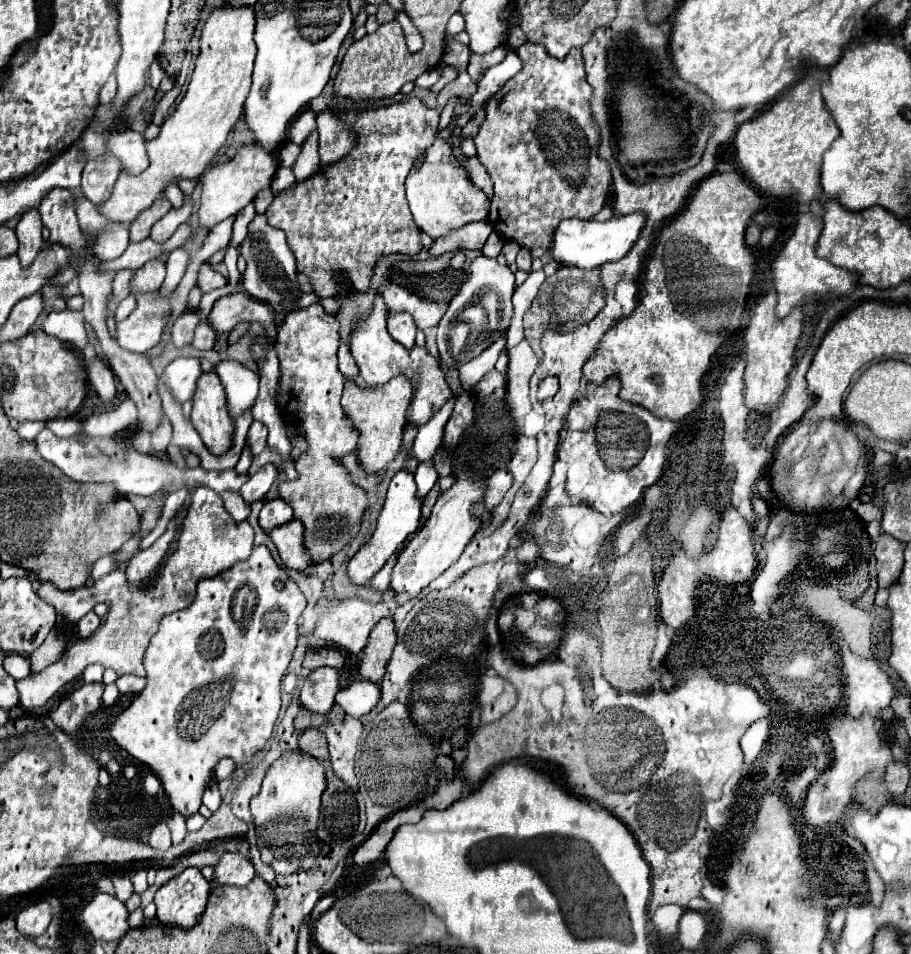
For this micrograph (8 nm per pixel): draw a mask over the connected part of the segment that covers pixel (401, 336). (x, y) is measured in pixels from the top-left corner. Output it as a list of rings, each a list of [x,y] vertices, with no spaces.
[[[396,313],[388,317],[388,333],[394,341],[402,343],[406,349],[414,347],[416,339],[416,325],[410,313]]]

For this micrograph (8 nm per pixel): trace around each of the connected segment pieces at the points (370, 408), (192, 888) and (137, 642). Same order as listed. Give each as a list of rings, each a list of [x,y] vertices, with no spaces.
[[[394,377],[386,385],[380,385],[376,389],[364,389],[352,381],[346,381],[342,405],[348,419],[352,419],[352,425],[358,431],[358,463],[362,465],[364,473],[380,473],[386,469],[394,457],[400,451],[402,431],[406,425],[406,413],[412,401],[412,383],[408,377]]]
[[[186,869],[170,883],[158,889],[154,903],[158,907],[158,921],[162,925],[192,929],[200,923],[200,915],[208,905],[210,883],[200,869]]]
[[[198,487],[194,493],[192,493],[192,501],[188,508],[188,513],[183,520],[182,527],[178,535],[178,546],[176,551],[171,553],[164,564],[164,571],[156,583],[156,589],[148,589],[148,591],[142,591],[142,589],[136,589],[132,585],[126,583],[126,575],[122,569],[118,571],[112,571],[108,575],[104,575],[102,579],[94,581],[92,587],[80,587],[80,589],[74,589],[74,591],[58,591],[52,583],[38,583],[38,595],[52,603],[56,607],[56,612],[62,617],[63,620],[68,622],[77,622],[86,613],[93,610],[96,603],[106,603],[110,607],[108,611],[108,617],[105,618],[105,623],[100,625],[100,629],[84,639],[84,641],[78,641],[74,644],[74,647],[68,651],[68,655],[64,659],[60,659],[58,663],[52,663],[50,667],[46,667],[42,673],[36,673],[36,675],[28,675],[26,679],[20,679],[16,683],[18,687],[18,693],[20,693],[20,703],[22,707],[26,709],[34,709],[34,707],[42,707],[60,687],[64,687],[66,683],[70,683],[72,679],[76,679],[78,675],[82,675],[82,671],[86,669],[89,664],[102,663],[104,667],[112,667],[118,675],[128,675],[128,673],[134,673],[134,675],[144,675],[144,651],[152,639],[152,635],[156,633],[156,627],[160,625],[160,619],[168,613],[174,613],[182,607],[188,607],[188,603],[192,603],[192,597],[196,595],[196,583],[204,577],[210,577],[210,575],[218,575],[220,571],[232,567],[236,561],[244,561],[248,559],[250,551],[252,551],[252,543],[254,543],[254,531],[250,527],[248,521],[242,521],[242,523],[236,523],[230,513],[224,509],[224,501],[220,499],[218,493],[214,493],[212,489],[208,487]]]

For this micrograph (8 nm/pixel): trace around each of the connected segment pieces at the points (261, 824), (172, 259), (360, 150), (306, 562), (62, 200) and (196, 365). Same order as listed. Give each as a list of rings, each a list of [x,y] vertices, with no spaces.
[[[292,751],[268,769],[260,795],[250,801],[262,861],[268,863],[276,873],[292,875],[292,871],[298,869],[310,871],[314,859],[320,855],[318,837],[314,835],[318,831],[320,797],[324,793],[324,787],[324,767],[314,757]]]
[[[176,249],[170,253],[168,261],[166,261],[166,279],[164,279],[164,285],[162,285],[162,291],[170,291],[170,289],[176,289],[180,279],[184,277],[186,273],[186,267],[188,267],[188,251],[186,249]]]
[[[410,97],[388,107],[352,111],[348,113],[348,117],[342,119],[350,129],[354,129],[358,137],[354,149],[342,161],[320,167],[306,181],[300,181],[290,189],[280,191],[270,203],[270,211],[266,209],[268,223],[286,233],[288,245],[292,247],[298,261],[298,271],[310,277],[314,293],[322,299],[336,297],[342,279],[348,279],[356,291],[368,291],[372,271],[382,257],[390,253],[414,257],[422,251],[420,227],[416,227],[408,209],[404,181],[408,177],[408,171],[412,171],[416,159],[420,159],[420,151],[424,151],[424,147],[428,147],[428,143],[436,139],[438,131],[436,111],[428,109],[418,97]]]
[[[294,519],[294,521],[286,523],[284,527],[276,527],[268,535],[276,543],[280,557],[288,569],[306,571],[308,567],[314,565],[312,555],[304,547],[304,525],[302,525],[302,521]]]
[[[52,189],[38,207],[42,225],[50,229],[48,243],[64,243],[72,251],[84,251],[84,235],[78,227],[78,217],[74,211],[74,197],[66,189]]]
[[[178,357],[176,361],[172,361],[166,369],[162,379],[166,379],[170,391],[174,393],[174,397],[184,403],[188,401],[194,391],[196,391],[196,381],[202,375],[202,367],[198,359],[188,359],[188,357]]]

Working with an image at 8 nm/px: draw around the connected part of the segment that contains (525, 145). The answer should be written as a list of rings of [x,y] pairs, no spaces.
[[[526,43],[516,49],[516,53],[520,55],[524,69],[504,85],[504,95],[494,95],[486,101],[486,121],[480,125],[474,141],[478,159],[494,183],[488,215],[494,231],[504,239],[530,249],[532,257],[544,257],[548,253],[548,243],[552,243],[552,231],[556,231],[560,221],[590,219],[604,207],[612,175],[608,161],[598,157],[600,133],[590,115],[592,87],[586,81],[582,51],[572,49],[570,55],[560,61],[554,55],[548,55],[544,47]]]

